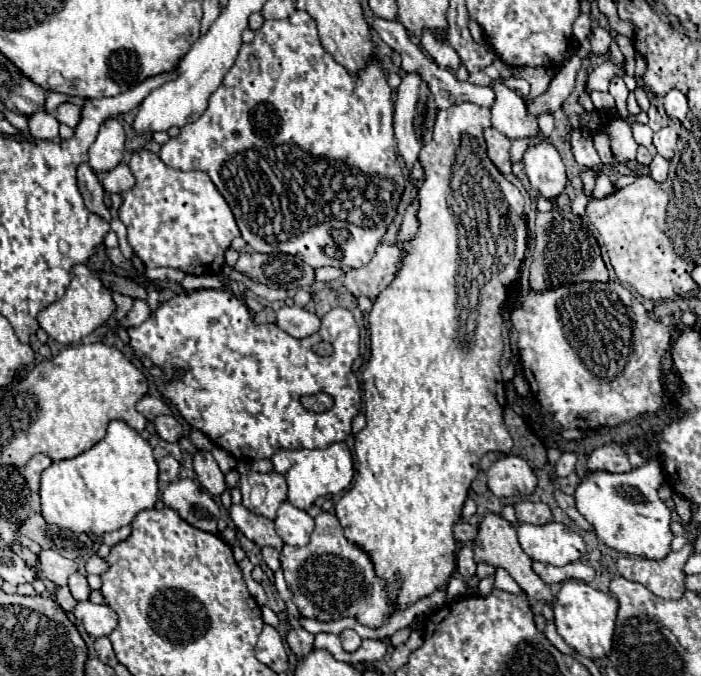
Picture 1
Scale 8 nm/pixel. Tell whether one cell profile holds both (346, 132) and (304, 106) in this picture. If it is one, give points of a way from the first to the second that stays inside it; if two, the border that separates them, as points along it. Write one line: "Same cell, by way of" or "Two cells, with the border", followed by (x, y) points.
Same cell, by way of (341, 131), (311, 115)

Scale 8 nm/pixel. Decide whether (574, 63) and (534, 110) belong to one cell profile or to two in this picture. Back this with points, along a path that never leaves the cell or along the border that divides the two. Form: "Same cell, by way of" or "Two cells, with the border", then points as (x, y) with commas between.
Same cell, by way of (558, 89)

